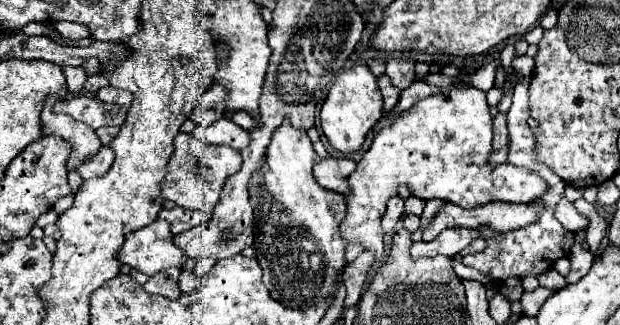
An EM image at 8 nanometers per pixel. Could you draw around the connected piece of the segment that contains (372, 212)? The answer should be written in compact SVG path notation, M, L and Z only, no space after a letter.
M448 88L442 94L418 100L392 126L374 136L370 150L358 162L356 172L350 174L348 184L352 194L346 196L348 214L340 226L342 238L346 242L360 242L366 250L374 252L374 274L384 264L384 230L380 220L386 202L396 196L398 184L408 184L418 198L442 198L462 208L476 208L494 200L528 204L548 190L546 182L526 168L512 164L490 166L490 152L492 116L486 104L486 92L478 88Z

